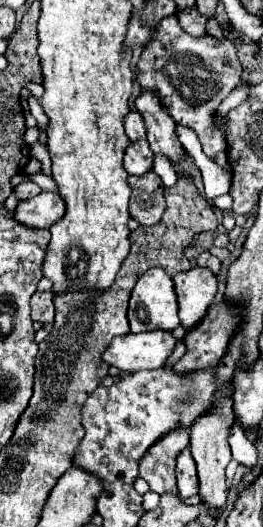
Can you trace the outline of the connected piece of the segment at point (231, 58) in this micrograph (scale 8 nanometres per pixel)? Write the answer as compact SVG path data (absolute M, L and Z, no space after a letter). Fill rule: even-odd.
M167 16L155 28L151 44L141 52L137 64L137 82L143 90L155 92L167 112L177 124L193 128L203 144L203 152L213 158L215 154L227 150L225 130L215 126L213 114L221 100L239 86L241 82L241 62L231 40L217 40L213 36L193 38L181 30L175 16Z

